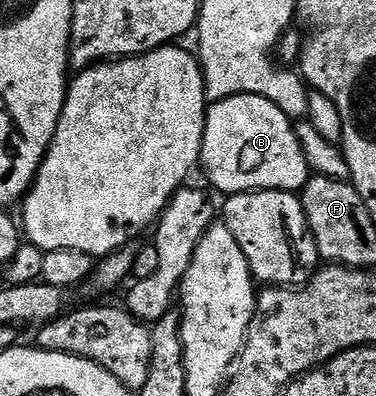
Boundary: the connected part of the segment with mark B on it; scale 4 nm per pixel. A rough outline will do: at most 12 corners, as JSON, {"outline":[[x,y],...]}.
{"outline":[[259,95],[208,106],[200,164],[221,195],[297,193],[294,122]]}

